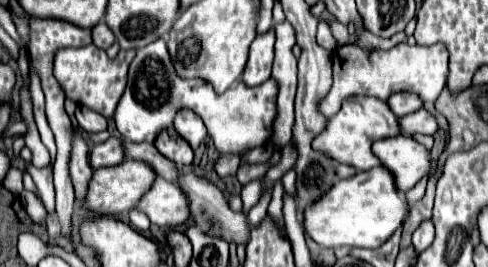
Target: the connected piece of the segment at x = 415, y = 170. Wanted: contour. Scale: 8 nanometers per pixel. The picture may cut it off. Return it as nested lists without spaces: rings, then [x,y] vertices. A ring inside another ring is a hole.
[[[411,136],[377,140],[373,144],[373,152],[381,160],[381,164],[393,172],[397,188],[403,194],[433,170],[431,150],[415,142]]]

